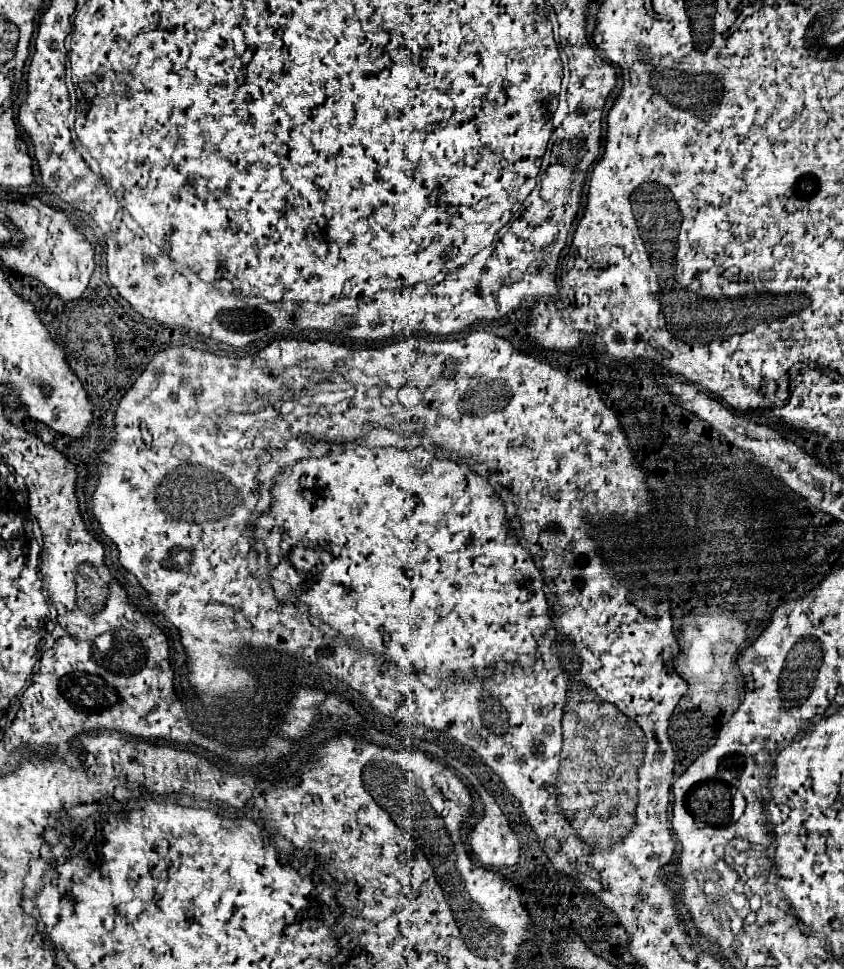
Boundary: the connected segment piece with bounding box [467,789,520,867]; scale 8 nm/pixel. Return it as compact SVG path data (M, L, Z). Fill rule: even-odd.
M483 789L473 791L483 801L483 815L467 833L467 843L473 857L485 867L515 865L519 859L520 846L507 817L501 813L497 801L491 801L491 793L483 793ZM491 847L495 847L495 853L491 853Z

